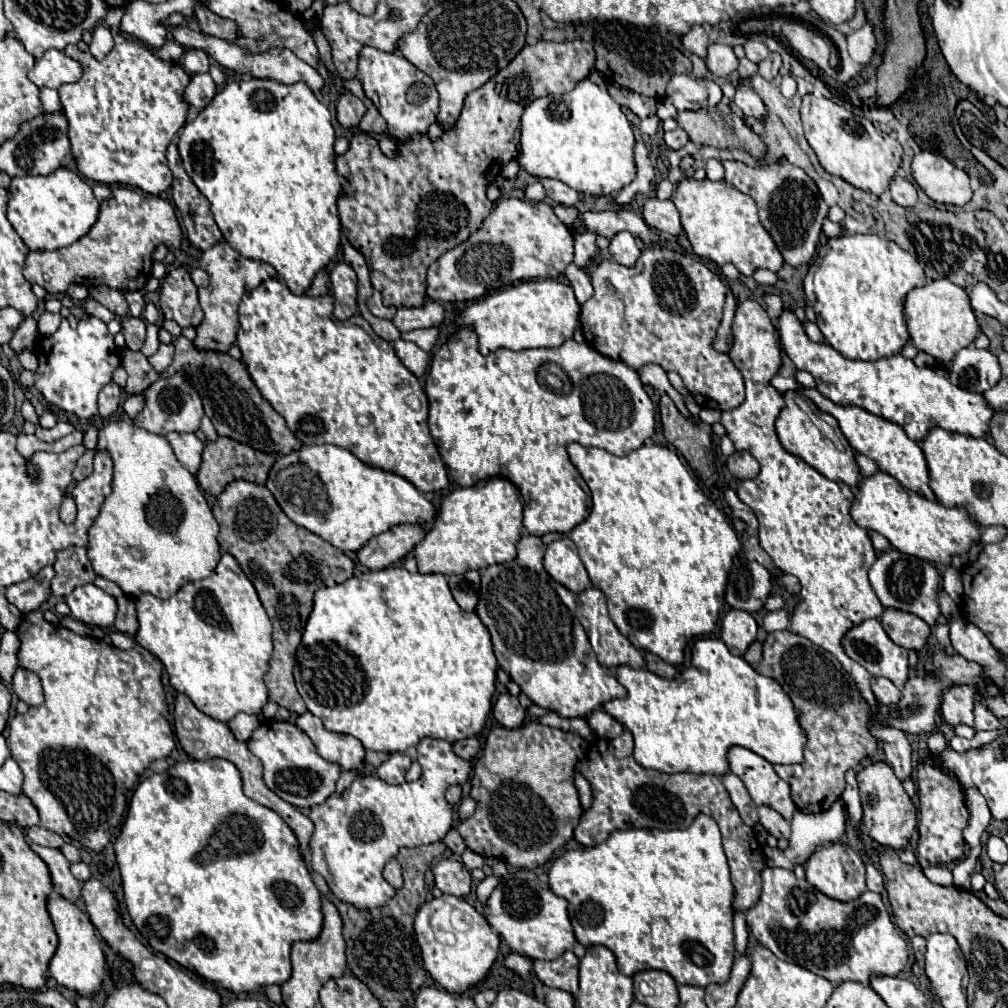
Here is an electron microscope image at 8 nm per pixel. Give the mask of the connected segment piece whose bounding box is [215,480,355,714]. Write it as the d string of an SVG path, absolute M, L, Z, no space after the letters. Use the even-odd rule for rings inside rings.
M245 480L229 484L217 498L215 508L219 508L223 516L223 526L217 538L221 550L229 552L239 562L247 578L253 578L253 586L273 622L273 654L265 674L269 700L289 712L303 714L307 708L295 688L293 664L295 650L313 608L313 594L321 586L333 586L351 578L355 562L321 536L291 522L275 502L273 494L261 484Z

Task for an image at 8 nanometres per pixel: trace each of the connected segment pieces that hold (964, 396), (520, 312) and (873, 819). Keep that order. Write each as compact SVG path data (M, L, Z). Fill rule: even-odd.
M793 312L781 314L779 334L785 354L797 366L797 370L807 370L809 374L813 374L817 390L825 398L839 406L851 404L865 408L875 416L895 422L913 442L921 442L933 426L975 438L985 436L989 430L993 410L989 408L987 400L981 394L953 386L949 382L949 374L941 368L919 368L913 364L913 360L907 360L901 354L879 358L875 362L849 360L829 344L811 342Z
M529 280L529 282L521 282L517 286L511 286L507 290L499 290L493 292L489 296L483 296L479 300L475 300L471 306L467 306L463 312L459 312L459 316L455 318L455 326L457 328L465 328L465 326L473 326L477 338L479 338L479 352L483 356L499 350L499 348L507 348L507 350L527 350L527 348L553 348L553 346L561 346L565 340L573 338L573 332L579 324L579 312L581 306L575 300L575 294L571 290L569 284L561 284L559 280Z
M873 762L873 766L867 766L857 774L859 790L861 790L861 804L863 804L863 826L867 834L881 846L891 850L903 850L917 826L917 812L913 802L903 790L903 784L897 782L897 776L893 774L893 768L885 762Z

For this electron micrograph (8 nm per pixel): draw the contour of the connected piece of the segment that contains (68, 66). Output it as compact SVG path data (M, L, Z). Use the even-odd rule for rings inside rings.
M47 50L33 66L33 70L29 72L29 80L35 86L47 86L47 88L59 88L65 82L77 82L77 78L81 78L81 64L67 58L61 50Z

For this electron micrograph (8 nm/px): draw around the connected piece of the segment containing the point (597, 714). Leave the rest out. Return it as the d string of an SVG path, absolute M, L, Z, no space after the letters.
M603 708L601 710L595 710L593 714L587 716L587 722L589 726L593 728L593 732L599 736L599 738L617 738L621 732L623 732L623 724L617 722L613 716L609 716Z

